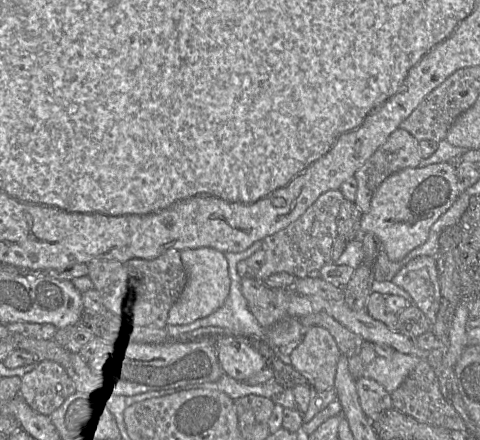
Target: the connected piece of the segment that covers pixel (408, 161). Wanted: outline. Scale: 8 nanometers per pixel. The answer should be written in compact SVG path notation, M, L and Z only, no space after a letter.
M398 127L354 174L357 193L354 201L364 214L378 186L390 175L404 169L416 168L421 161L419 141Z

